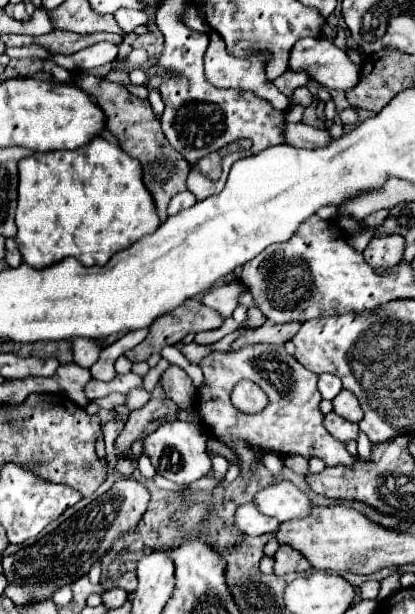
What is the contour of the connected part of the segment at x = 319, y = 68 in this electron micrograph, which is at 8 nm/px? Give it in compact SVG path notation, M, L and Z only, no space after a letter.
M302 38L292 46L290 70L304 70L328 90L350 90L360 82L360 66L328 38Z

